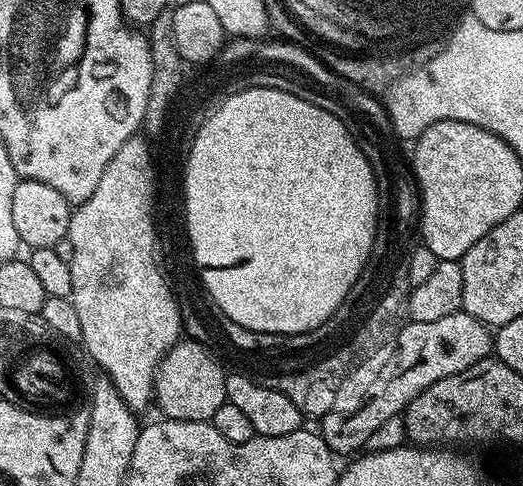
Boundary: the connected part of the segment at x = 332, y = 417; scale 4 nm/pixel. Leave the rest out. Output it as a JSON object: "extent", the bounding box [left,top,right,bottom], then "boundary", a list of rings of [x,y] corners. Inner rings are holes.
{"extent":[318,310,493,457],"boundary":[[[463,310],[446,314],[446,318],[438,318],[435,322],[412,320],[399,335],[393,356],[379,363],[376,373],[365,387],[357,390],[356,396],[347,403],[331,406],[319,421],[318,431],[331,452],[351,457],[367,445],[370,434],[374,434],[386,418],[401,415],[410,401],[422,394],[422,390],[450,374],[474,366],[480,360],[489,359],[493,352],[493,329]]]}

